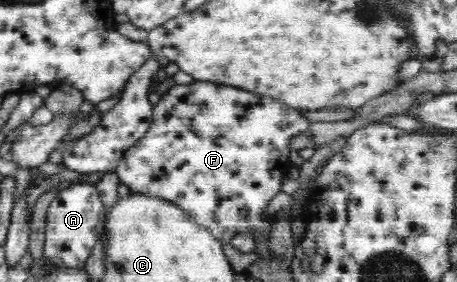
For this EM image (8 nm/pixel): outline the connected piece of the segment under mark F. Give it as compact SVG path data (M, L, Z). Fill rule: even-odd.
M192 82L188 85L174 84L169 87L165 94L160 97L159 102L153 106L153 120L142 139L138 140L122 157L121 162L113 169L120 178L120 181L126 184L130 191L136 194L150 195L154 198L162 198L167 202L172 202L180 209L190 213L194 221L202 227L212 232L212 236L218 239L223 245L232 243L232 240L240 233L258 233L262 237L262 245L258 247L260 256L268 257L268 231L270 231L270 223L264 223L260 217L264 217L264 209L268 205L268 201L278 195L282 189L282 182L285 174L292 169L292 163L288 159L290 157L290 139L292 136L306 132L311 125L310 120L302 117L301 110L291 108L282 101L270 99L270 97L262 97L262 95L250 95L248 91L238 91L236 87L222 87L212 82Z

